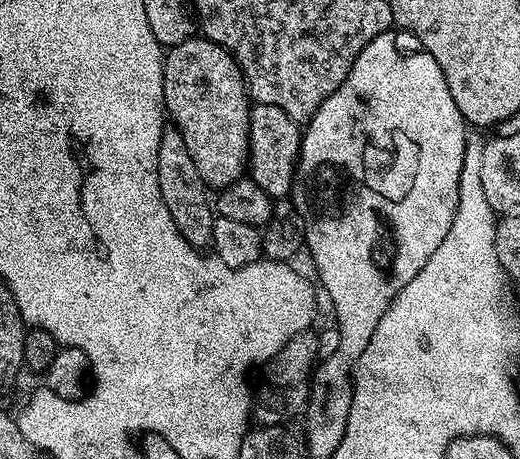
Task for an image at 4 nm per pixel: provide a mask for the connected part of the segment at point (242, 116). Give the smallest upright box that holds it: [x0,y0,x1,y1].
[163,35,252,191]

